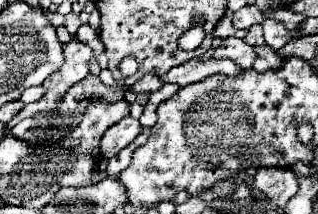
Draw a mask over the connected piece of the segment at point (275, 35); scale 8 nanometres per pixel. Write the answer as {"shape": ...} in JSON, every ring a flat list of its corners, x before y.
{"shape":[[265,19,262,22,265,42,274,50,279,50,287,44,291,37,287,30,284,30,284,25,273,19]]}

